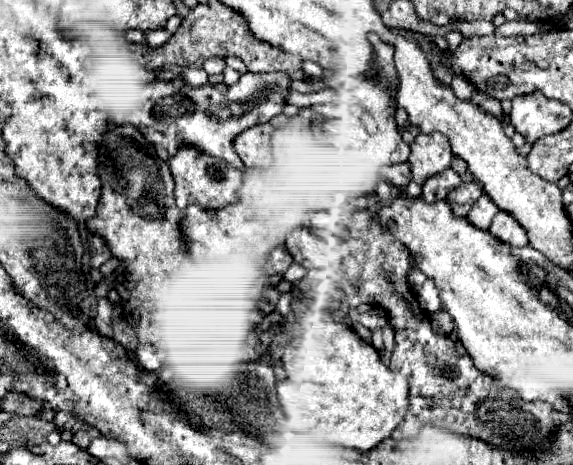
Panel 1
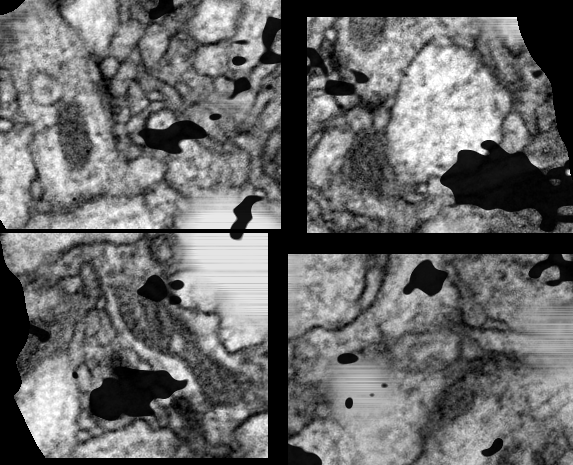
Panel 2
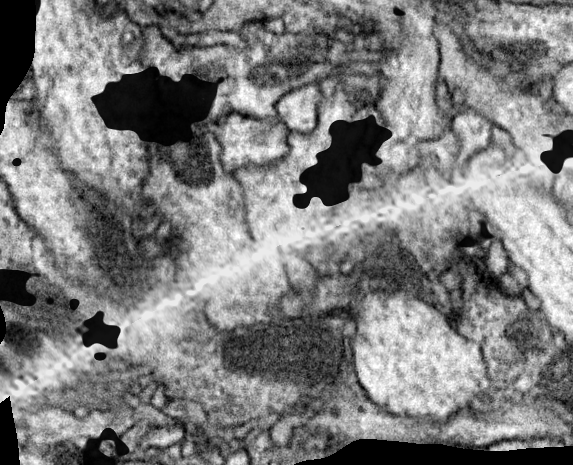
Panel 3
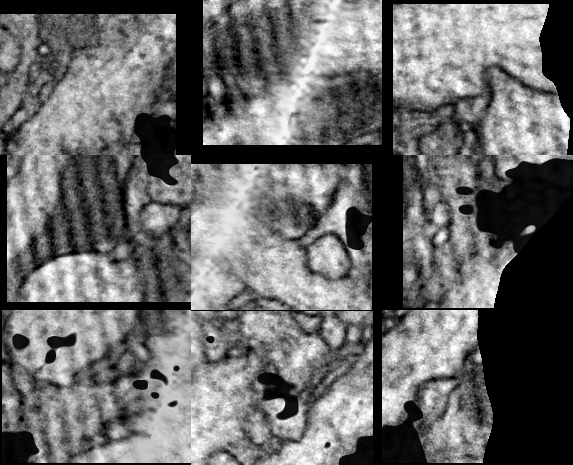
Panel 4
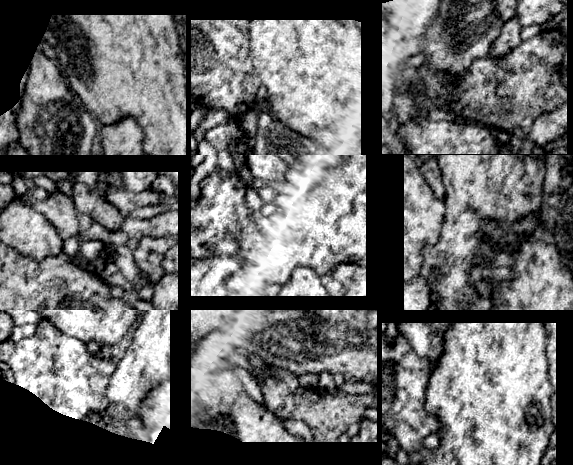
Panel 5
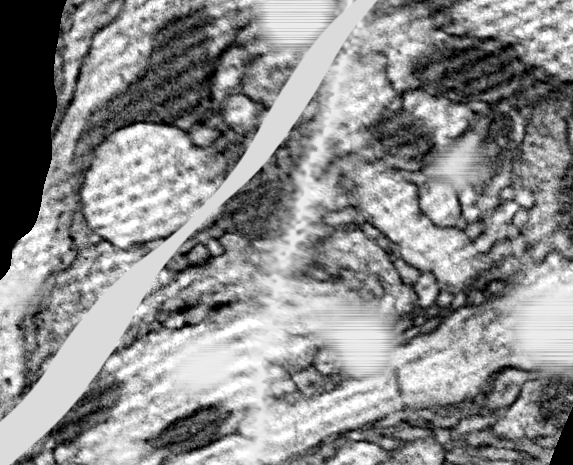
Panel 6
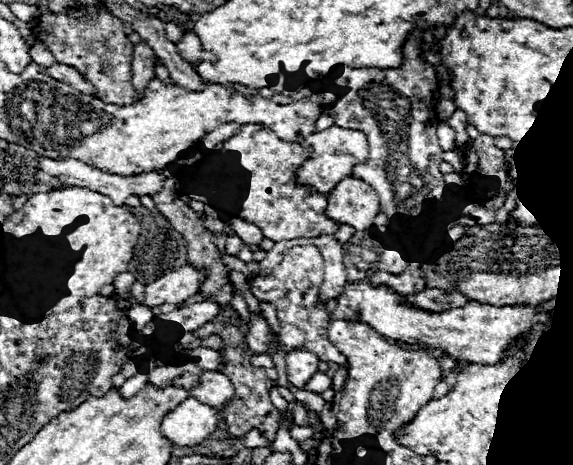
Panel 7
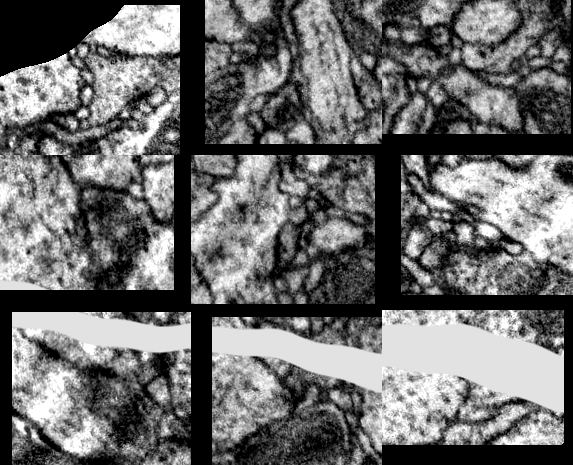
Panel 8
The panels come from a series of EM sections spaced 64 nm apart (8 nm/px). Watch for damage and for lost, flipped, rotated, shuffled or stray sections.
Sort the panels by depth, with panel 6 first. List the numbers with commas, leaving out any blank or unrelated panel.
6, 4, 1, 3, 8, 5, 2, 7

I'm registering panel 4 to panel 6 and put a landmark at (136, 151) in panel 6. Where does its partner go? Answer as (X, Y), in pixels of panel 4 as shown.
(59, 282)

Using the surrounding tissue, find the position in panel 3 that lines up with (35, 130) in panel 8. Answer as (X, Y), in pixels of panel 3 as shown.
(145, 19)

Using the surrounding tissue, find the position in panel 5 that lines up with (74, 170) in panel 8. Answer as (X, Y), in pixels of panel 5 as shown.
(421, 395)

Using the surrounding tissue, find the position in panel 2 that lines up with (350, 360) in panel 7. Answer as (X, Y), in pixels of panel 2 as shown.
(124, 162)

